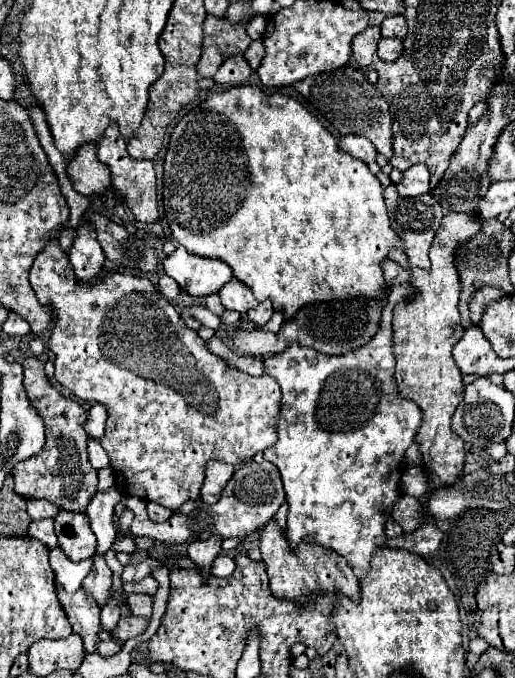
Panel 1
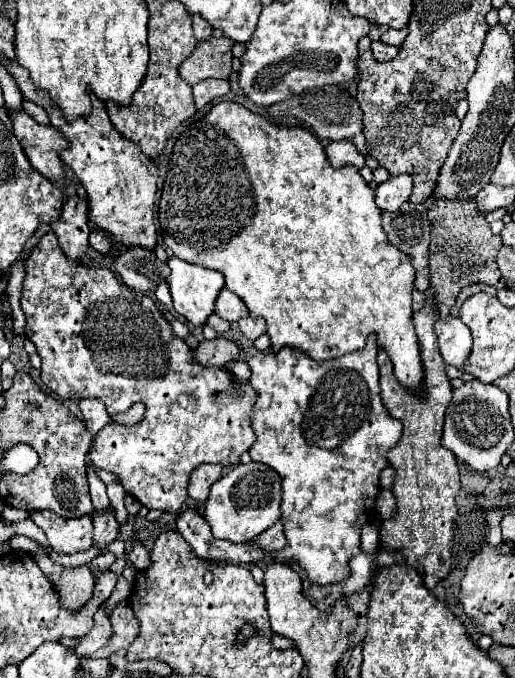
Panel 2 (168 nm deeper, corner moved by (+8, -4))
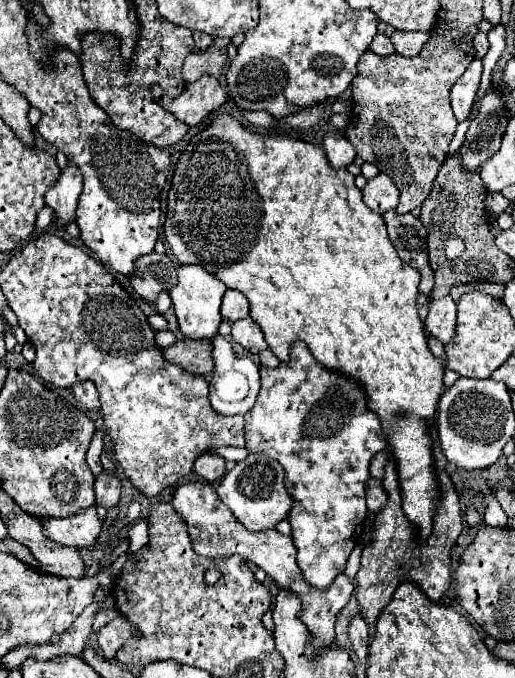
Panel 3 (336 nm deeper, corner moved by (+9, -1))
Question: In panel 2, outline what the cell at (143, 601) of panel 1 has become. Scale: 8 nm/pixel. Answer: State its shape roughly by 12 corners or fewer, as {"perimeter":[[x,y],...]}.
{"perimeter":[[123,601],[111,611],[113,635],[93,657],[127,649],[139,633],[133,609]]}

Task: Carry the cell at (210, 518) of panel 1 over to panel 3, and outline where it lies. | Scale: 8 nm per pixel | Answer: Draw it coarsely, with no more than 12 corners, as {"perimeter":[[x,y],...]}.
{"perimeter":[[250,454],[218,496],[252,532],[274,528],[292,500],[284,470]]}

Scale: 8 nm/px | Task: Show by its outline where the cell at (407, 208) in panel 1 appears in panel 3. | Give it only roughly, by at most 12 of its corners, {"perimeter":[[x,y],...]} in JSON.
{"perimeter":[[388,210],[388,236],[398,256],[420,274],[420,294],[430,294],[426,226],[414,214]]}

